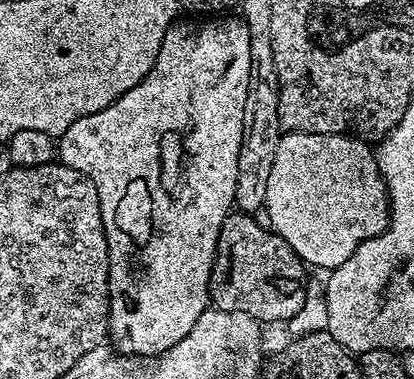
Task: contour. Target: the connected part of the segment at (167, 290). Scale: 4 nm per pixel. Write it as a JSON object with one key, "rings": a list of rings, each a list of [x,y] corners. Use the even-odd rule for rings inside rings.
{"rings":[[[187,18],[172,23],[161,42],[161,50],[157,50],[157,58],[137,86],[121,98],[117,98],[105,110],[97,110],[97,114],[89,114],[77,118],[69,130],[65,130],[57,140],[57,156],[65,166],[85,174],[97,186],[97,198],[101,206],[103,229],[107,235],[107,249],[111,263],[111,323],[110,335],[119,343],[118,351],[123,354],[132,352],[135,358],[158,358],[169,351],[189,330],[193,330],[193,322],[201,318],[201,314],[209,306],[209,278],[211,267],[215,261],[215,247],[219,241],[219,232],[223,228],[225,218],[235,208],[235,191],[237,190],[237,154],[241,150],[243,137],[243,111],[245,110],[245,90],[249,86],[249,32],[242,19],[223,20],[227,18]]]}

